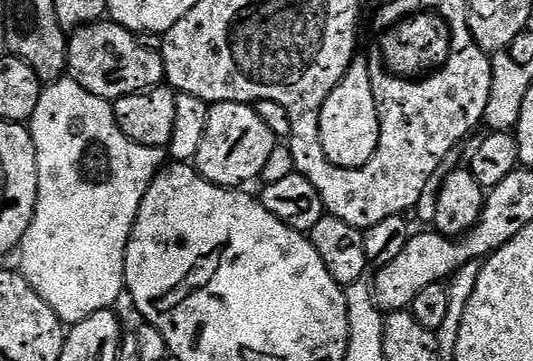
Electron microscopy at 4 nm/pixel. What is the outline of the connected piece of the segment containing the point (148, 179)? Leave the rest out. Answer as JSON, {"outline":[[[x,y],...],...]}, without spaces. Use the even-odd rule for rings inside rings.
{"outline":[[[69,75],[63,76],[61,81],[47,84],[43,88],[40,99],[36,103],[36,111],[29,119],[28,128],[38,152],[36,155],[36,163],[38,164],[38,202],[36,203],[32,223],[28,227],[20,246],[20,254],[22,253],[20,272],[28,284],[36,291],[36,295],[40,295],[40,299],[44,299],[44,303],[48,303],[48,307],[52,307],[52,311],[63,323],[71,326],[105,309],[114,309],[117,306],[117,301],[124,297],[126,248],[128,247],[130,232],[148,187],[154,182],[163,166],[167,164],[168,153],[165,148],[144,147],[140,143],[128,139],[128,135],[124,135],[124,131],[120,131],[120,127],[116,123],[113,104],[105,101],[103,97],[97,97],[88,91],[84,91],[84,87],[80,87],[80,83],[73,81]]]}

